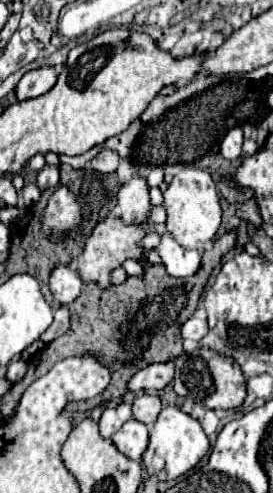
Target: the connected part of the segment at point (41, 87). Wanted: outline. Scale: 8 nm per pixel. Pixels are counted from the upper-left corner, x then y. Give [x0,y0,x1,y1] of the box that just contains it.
[16,67,56,101]

